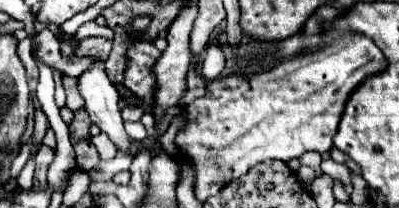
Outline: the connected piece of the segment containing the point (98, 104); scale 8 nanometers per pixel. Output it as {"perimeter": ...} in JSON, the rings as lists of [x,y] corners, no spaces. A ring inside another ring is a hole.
{"perimeter":[[[98,60],[78,80],[80,80],[80,94],[86,100],[84,108],[90,114],[92,122],[110,136],[110,140],[118,150],[128,152],[132,140],[124,130],[124,120],[120,116],[120,106],[118,106],[120,96],[104,72],[104,62]]]}

